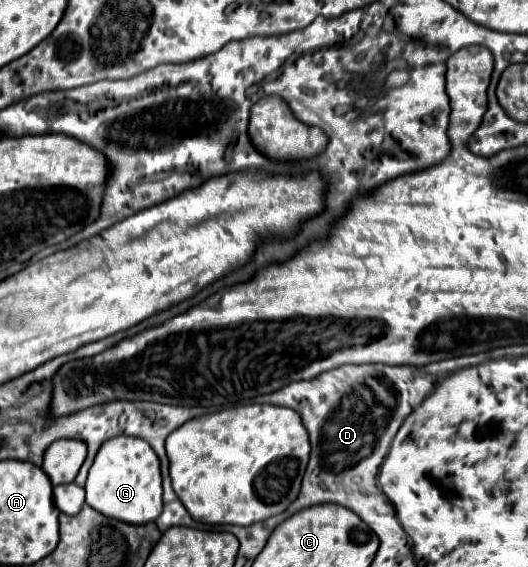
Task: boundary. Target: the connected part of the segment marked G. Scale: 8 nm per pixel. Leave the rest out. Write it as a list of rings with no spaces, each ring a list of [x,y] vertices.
[[[116,436],[106,440],[88,472],[86,504],[108,518],[120,518],[128,524],[148,524],[162,510],[162,476],[156,452],[142,438]]]

